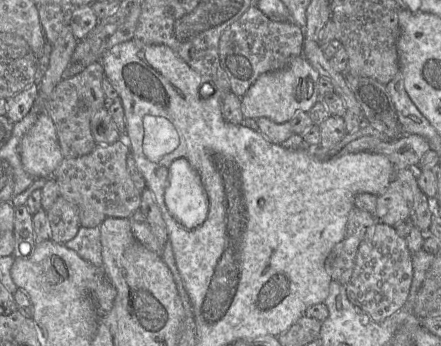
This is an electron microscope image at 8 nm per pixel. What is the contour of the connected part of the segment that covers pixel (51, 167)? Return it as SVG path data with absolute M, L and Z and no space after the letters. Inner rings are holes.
M41 112L36 122L24 135L20 155L23 168L34 179L50 178L60 165L63 155L55 125L46 112Z

